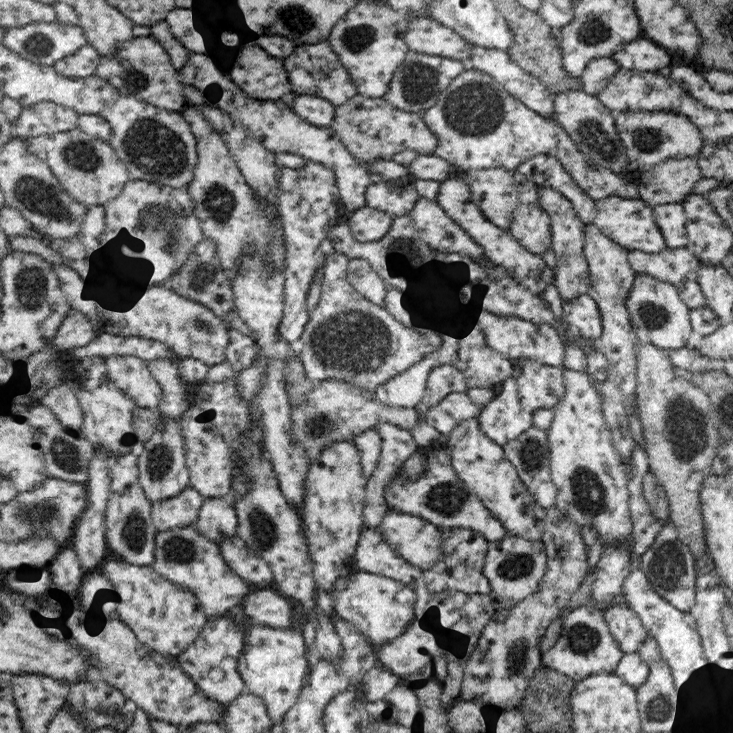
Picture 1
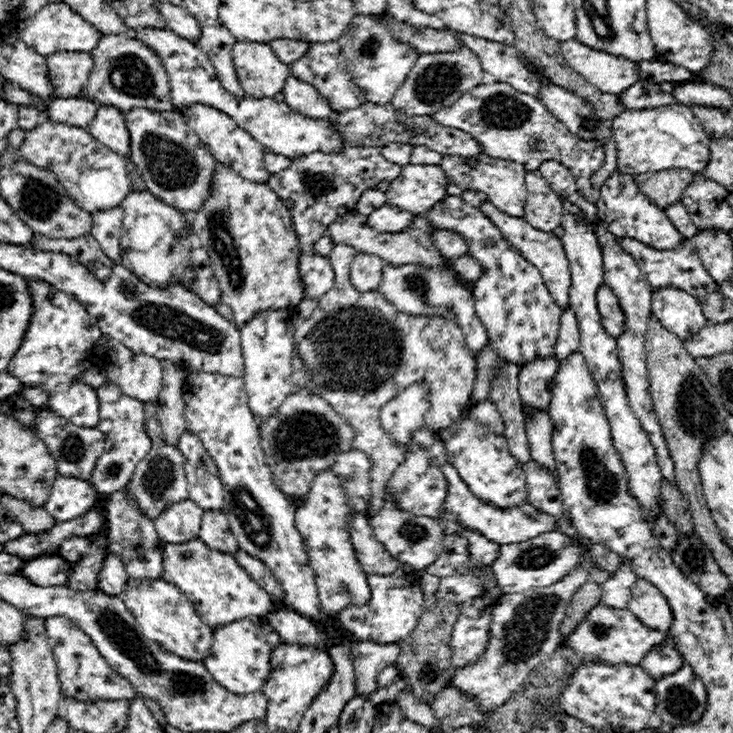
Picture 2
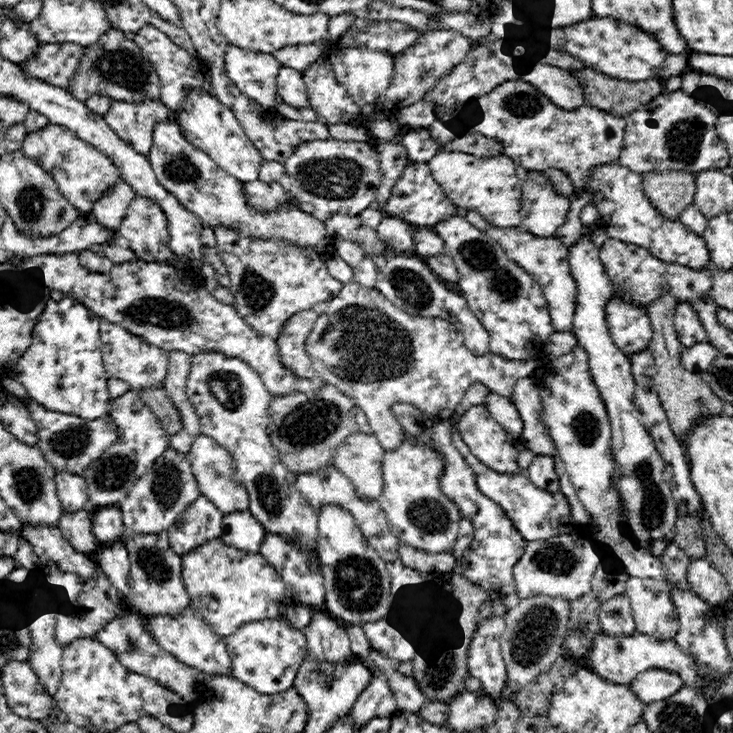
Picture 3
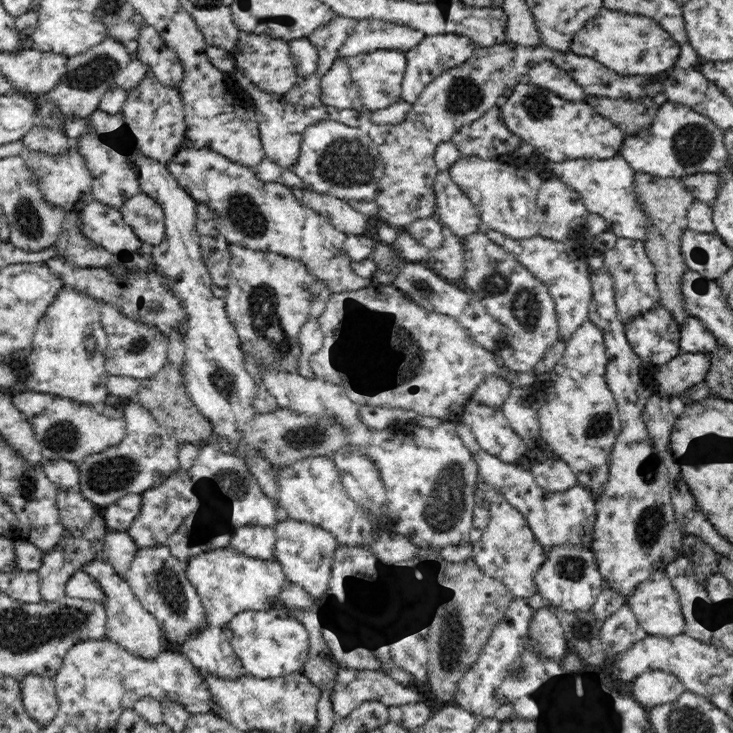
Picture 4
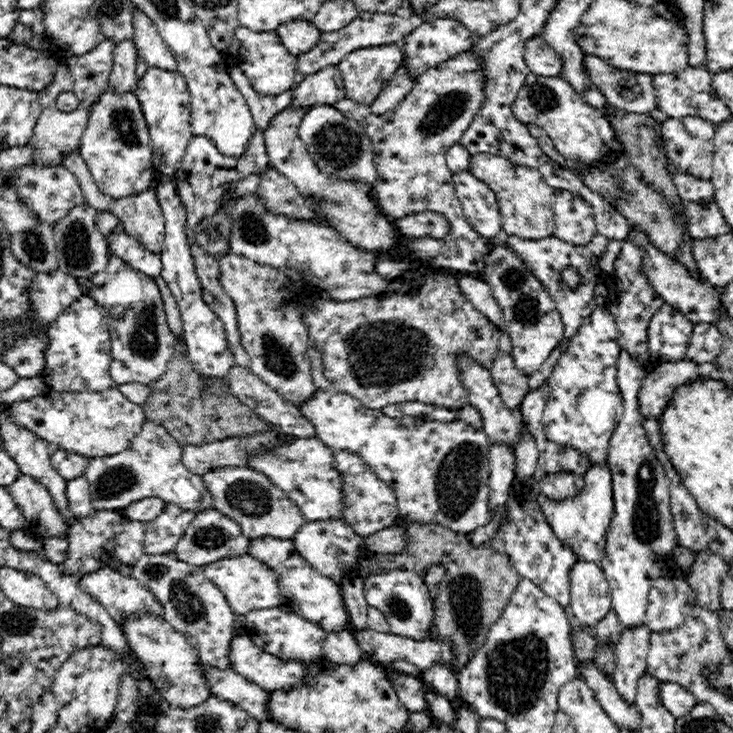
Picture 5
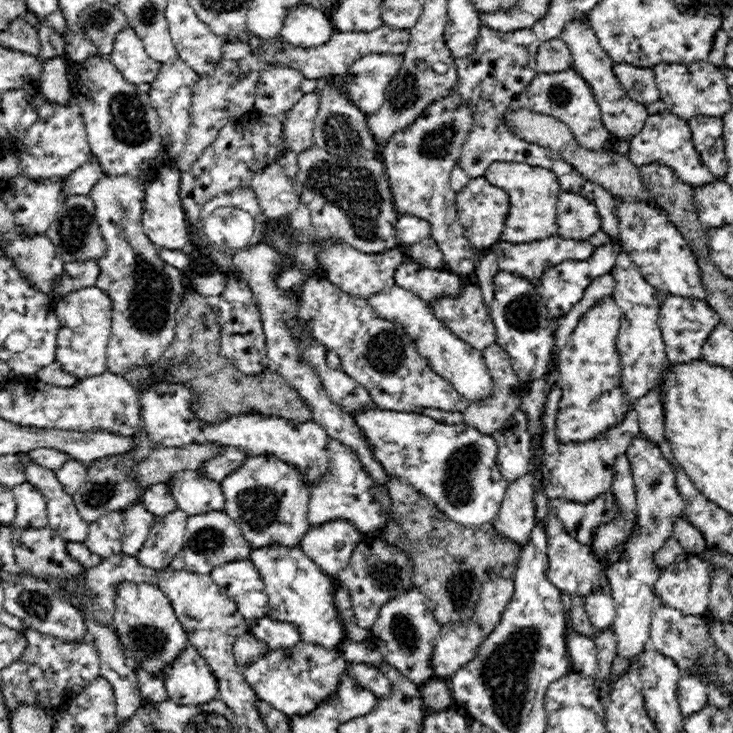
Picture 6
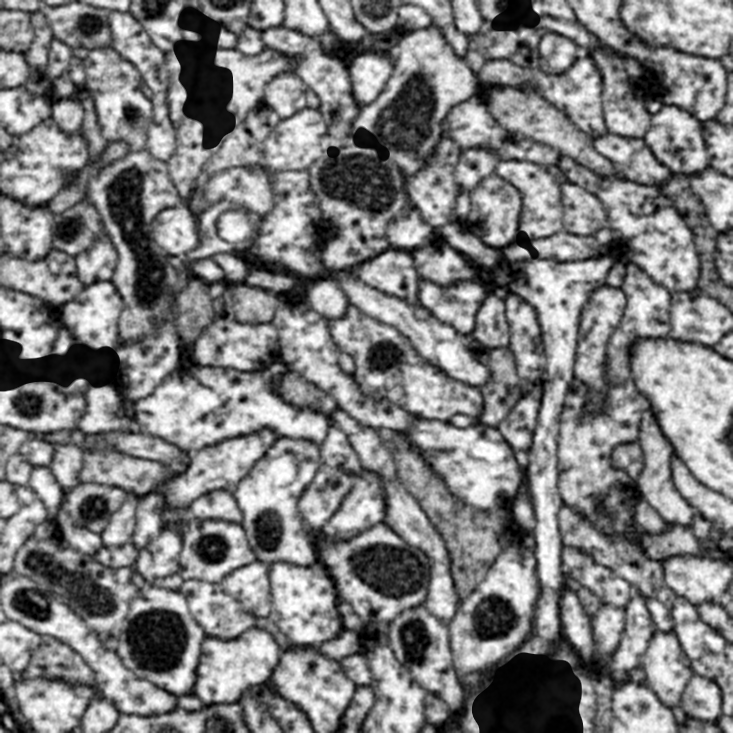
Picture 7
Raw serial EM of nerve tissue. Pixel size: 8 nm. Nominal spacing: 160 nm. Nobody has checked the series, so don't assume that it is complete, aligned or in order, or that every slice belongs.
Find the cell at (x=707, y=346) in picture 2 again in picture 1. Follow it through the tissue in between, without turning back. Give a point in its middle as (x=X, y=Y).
(x=730, y=341)

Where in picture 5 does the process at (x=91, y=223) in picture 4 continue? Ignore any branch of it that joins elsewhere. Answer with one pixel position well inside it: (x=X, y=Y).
(x=120, y=243)

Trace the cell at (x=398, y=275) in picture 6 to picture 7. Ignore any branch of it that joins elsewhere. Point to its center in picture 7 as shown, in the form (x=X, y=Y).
(x=457, y=305)

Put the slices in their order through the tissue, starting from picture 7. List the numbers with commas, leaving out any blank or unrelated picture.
7, 6, 5, 4, 3, 2, 1

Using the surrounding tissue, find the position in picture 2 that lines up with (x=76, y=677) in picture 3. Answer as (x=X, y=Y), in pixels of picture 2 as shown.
(x=67, y=659)

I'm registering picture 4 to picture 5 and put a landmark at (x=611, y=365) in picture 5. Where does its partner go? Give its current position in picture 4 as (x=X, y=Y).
(x=612, y=366)

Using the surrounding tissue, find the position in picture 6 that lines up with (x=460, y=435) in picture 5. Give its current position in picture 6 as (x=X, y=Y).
(x=457, y=439)

